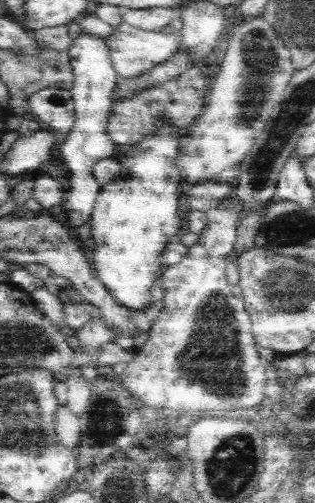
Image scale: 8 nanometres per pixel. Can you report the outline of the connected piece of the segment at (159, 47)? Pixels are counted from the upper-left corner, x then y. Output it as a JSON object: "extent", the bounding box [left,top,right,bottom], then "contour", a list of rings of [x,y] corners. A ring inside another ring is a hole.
{"extent":[105,21,177,80],"contour":[[[124,21],[115,27],[111,35],[105,39],[109,47],[112,65],[118,78],[122,80],[140,77],[146,71],[152,71],[154,67],[165,62],[177,49],[174,33],[166,34],[163,31],[146,31],[138,29]]]}

